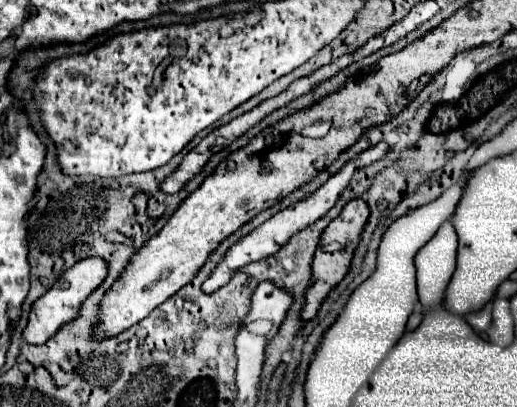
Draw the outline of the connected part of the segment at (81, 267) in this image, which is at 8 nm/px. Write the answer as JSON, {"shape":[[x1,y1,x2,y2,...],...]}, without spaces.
{"shape":[[84,258,84,260,78,260,72,268,68,268,58,280,56,284,44,294,40,296,34,304,32,304,32,310,30,310,30,316,28,316,28,324,26,328,22,330,22,338,28,342,28,344,44,344,50,336,54,336,54,332,74,320,74,316,78,314,80,310,80,304,86,300,86,296,106,278,106,262,102,258]]}

